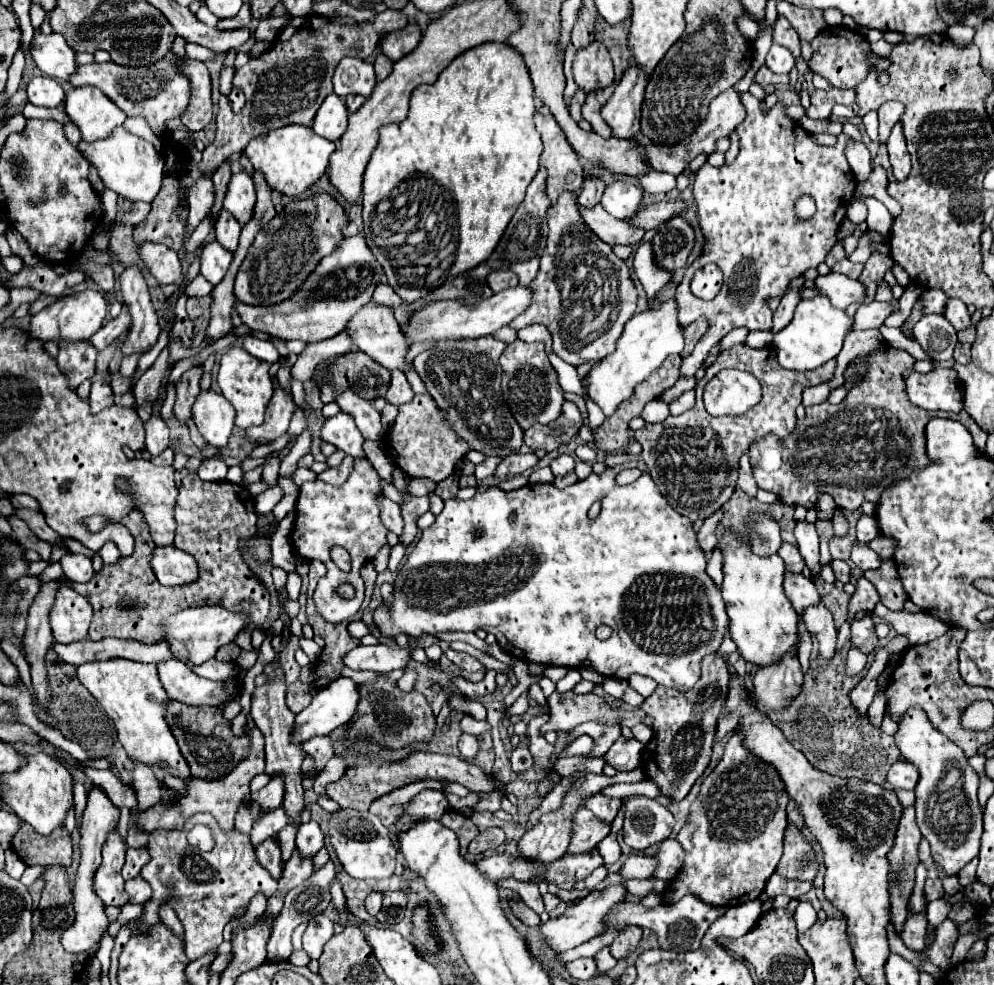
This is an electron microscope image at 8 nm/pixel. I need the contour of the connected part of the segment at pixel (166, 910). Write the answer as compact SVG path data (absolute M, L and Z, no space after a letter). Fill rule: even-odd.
M164 902L164 904L160 906L160 920L162 920L168 928L172 928L176 936L178 936L178 934L180 934L180 936L184 936L184 928L182 928L182 924L180 924L180 920L178 920L176 912L170 908L170 904L168 904L168 902Z

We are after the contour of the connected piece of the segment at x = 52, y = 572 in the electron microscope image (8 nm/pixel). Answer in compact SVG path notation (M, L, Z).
M56 562L56 564L50 564L50 566L38 576L38 580L40 580L40 584L46 584L46 582L56 580L56 578L60 578L60 576L62 576L62 568L60 568L60 562Z

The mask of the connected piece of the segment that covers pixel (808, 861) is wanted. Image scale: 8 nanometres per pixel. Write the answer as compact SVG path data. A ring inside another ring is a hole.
M786 826L784 836L784 854L778 862L776 872L784 878L812 882L818 874L818 860L812 844L804 838L804 834L794 826Z

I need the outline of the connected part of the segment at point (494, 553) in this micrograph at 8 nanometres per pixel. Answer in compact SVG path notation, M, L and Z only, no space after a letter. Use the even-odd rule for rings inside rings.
M630 460L614 468L606 468L602 474L590 474L586 480L578 480L572 486L556 488L554 484L528 484L512 492L504 492L498 486L492 486L486 492L476 492L470 500L446 500L444 510L440 516L436 516L436 522L422 532L422 538L414 546L412 554L408 556L406 564L396 576L394 586L394 604L386 606L382 604L374 612L376 626L380 632L388 638L402 632L408 638L420 638L422 634L434 634L444 630L462 630L462 632L474 632L478 628L484 628L486 632L492 632L498 640L498 646L508 652L510 656L524 660L524 662L536 662L542 666L564 666L564 668L592 668L598 674L610 678L610 682L602 682L602 688L606 694L620 698L622 692L628 688L628 680L632 674L642 674L652 678L656 684L676 688L680 692L688 692L698 680L700 680L700 662L704 656L714 654L726 632L728 632L728 614L724 600L720 596L720 588L712 582L712 578L706 574L706 556L700 550L700 544L696 540L696 532L692 528L692 522L684 518L682 514L676 514L668 502L664 502L658 486L652 482L648 474L648 466L642 460ZM624 468L638 468L642 470L642 476L628 484L628 486L616 486L614 478ZM596 500L602 500L602 514L596 520L588 518L588 506L592 506ZM474 530L482 530L482 538L472 538ZM600 624L608 624L612 628L612 636L608 640L598 640L594 636L594 630Z

